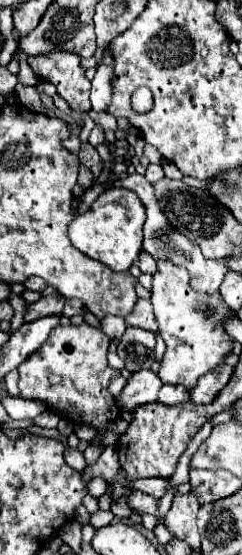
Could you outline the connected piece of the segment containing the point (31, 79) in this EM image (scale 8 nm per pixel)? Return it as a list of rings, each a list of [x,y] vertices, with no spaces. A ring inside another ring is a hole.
[[[18,52],[18,58],[20,58],[20,74],[18,74],[20,84],[24,84],[24,86],[36,86],[38,84],[38,78],[34,76],[32,68],[26,64],[26,54],[24,52]]]

